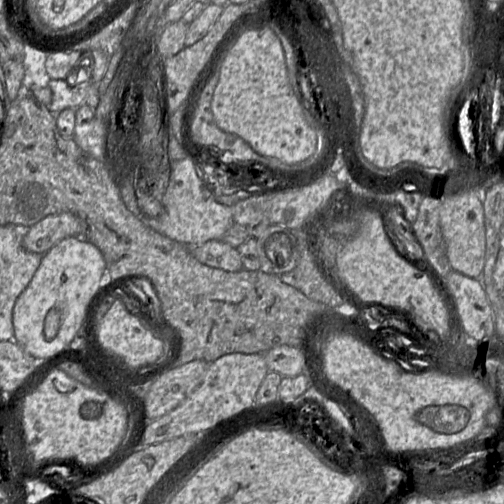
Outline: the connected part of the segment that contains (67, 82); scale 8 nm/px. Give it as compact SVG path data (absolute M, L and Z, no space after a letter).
M70 73L66 79L51 79L48 87L52 91L52 101L48 108L55 115L64 109L77 109L86 104L89 82L75 80Z

